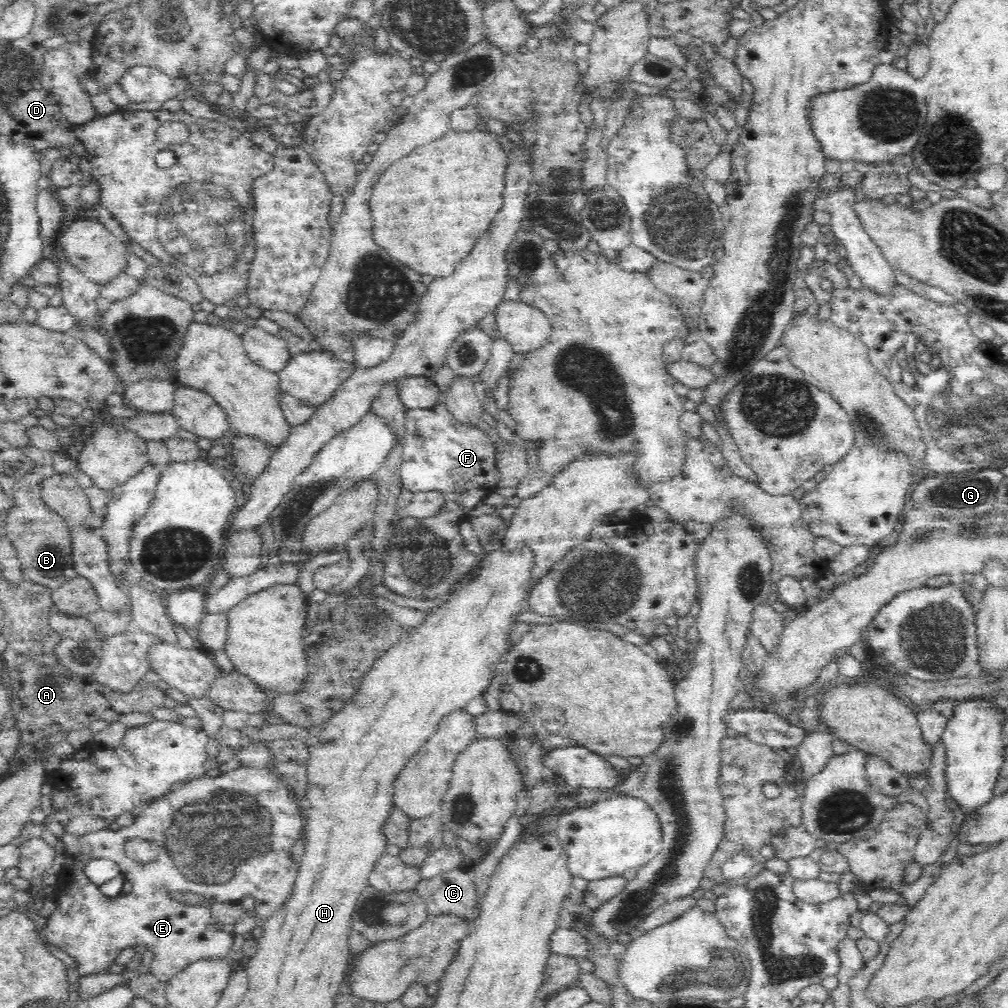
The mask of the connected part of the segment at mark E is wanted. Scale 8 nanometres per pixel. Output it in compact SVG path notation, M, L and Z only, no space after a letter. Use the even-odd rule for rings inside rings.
M239 767L216 778L205 775L184 783L145 806L135 818L135 823L127 828L121 828L117 832L105 829L86 835L64 835L65 863L56 874L58 908L40 934L74 958L77 964L74 973L79 979L106 973L110 966L117 964L117 958L125 948L137 944L148 946L148 950L155 953L150 972L158 980L167 982L196 960L228 954L233 941L231 936L216 929L218 922L213 915L216 904L239 904L242 898L253 896L256 900L255 918L266 921L290 902L303 861L303 857L299 862L294 860L292 846L299 837L303 837L306 824L307 818L300 801L268 768ZM133 840L156 845L156 856L150 860L130 858L126 847ZM98 859L108 859L120 867L120 874L124 876L127 886L117 897L110 898L102 894L100 885L92 882L85 873L86 865ZM175 891L203 896L204 904L177 903L169 896Z

